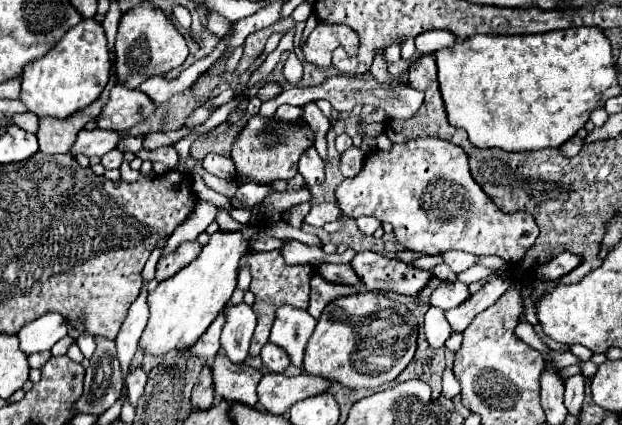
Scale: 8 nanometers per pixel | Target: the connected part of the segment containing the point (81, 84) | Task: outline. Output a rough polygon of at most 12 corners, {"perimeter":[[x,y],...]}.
{"perimeter":[[83,20],[25,66],[19,100],[67,118],[99,98],[111,60]]}

